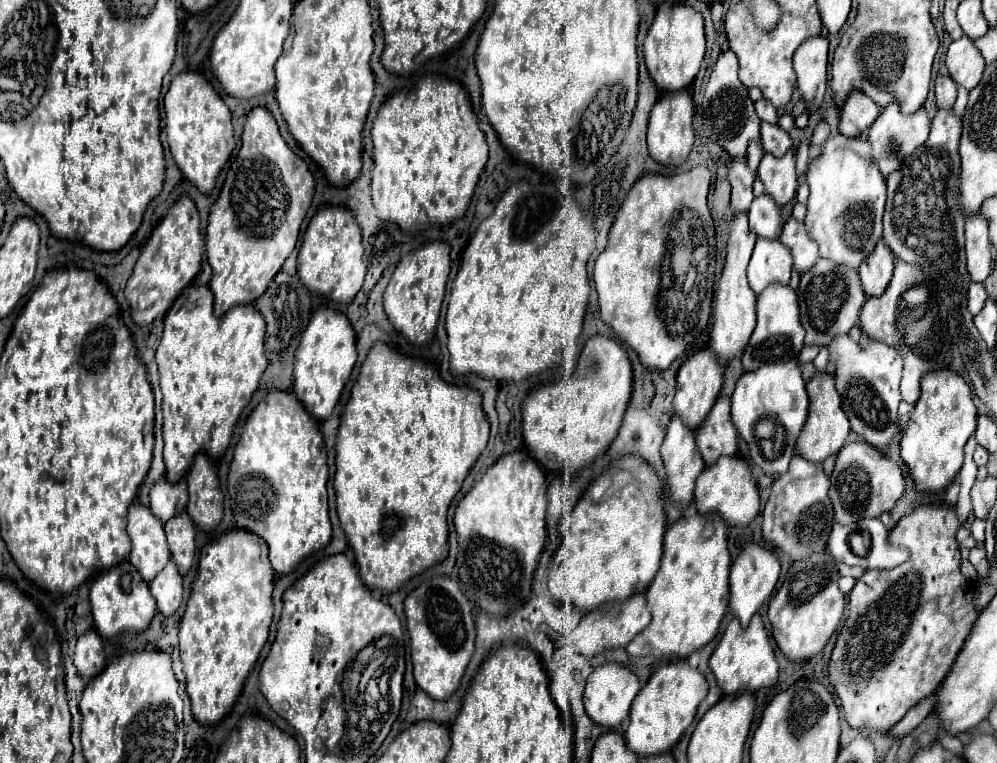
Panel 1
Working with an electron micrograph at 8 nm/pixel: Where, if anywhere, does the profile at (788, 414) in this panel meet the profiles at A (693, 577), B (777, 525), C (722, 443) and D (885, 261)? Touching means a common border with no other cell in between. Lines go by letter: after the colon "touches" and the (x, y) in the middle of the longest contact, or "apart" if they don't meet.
A: apart
B: touches (787, 467)
C: touches (731, 418)
D: apart

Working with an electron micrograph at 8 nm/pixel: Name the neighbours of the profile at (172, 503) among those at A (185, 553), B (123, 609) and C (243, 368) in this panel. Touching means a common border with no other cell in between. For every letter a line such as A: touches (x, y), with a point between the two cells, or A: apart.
A: touches (174, 516)
B: apart
C: touches (170, 481)

